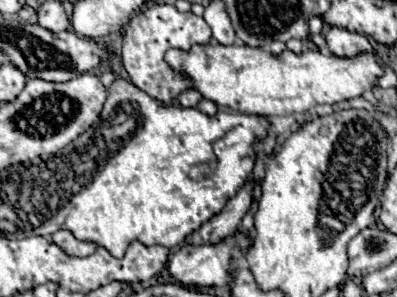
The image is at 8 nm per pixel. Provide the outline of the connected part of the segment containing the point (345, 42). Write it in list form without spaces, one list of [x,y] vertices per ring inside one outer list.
[[[332,26],[330,32],[326,34],[326,42],[328,42],[330,52],[336,56],[354,56],[358,52],[374,50],[370,40],[364,34],[348,32],[348,30],[336,28],[336,26]]]

